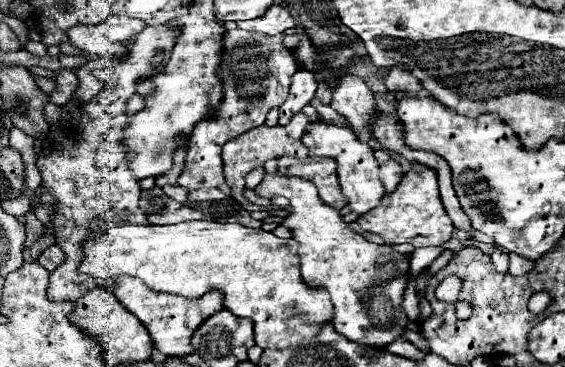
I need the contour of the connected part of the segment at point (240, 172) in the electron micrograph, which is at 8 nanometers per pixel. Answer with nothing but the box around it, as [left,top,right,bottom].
[222,125,308,211]

